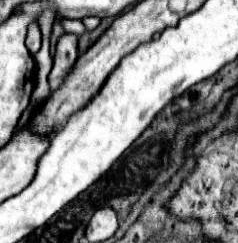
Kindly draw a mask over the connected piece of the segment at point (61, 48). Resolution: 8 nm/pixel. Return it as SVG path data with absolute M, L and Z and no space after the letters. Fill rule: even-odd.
M62 34L56 42L56 54L54 54L54 68L48 76L50 84L56 86L62 82L62 78L70 72L70 68L76 64L76 58L78 58L78 50L76 50L76 44L78 44L78 36L76 34Z

